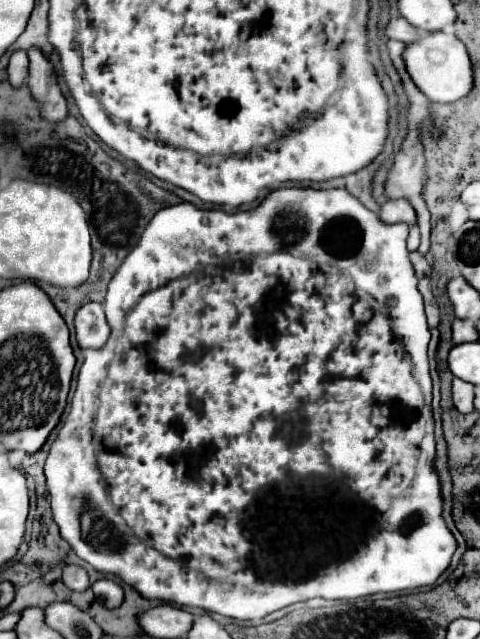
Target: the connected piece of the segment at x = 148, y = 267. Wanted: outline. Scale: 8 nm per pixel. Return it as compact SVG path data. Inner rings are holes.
M310 187L276 189L271 191L253 210L239 211L235 214L228 214L224 210L200 210L190 202L162 208L150 220L140 242L126 256L126 260L122 262L122 266L116 270L114 278L110 280L108 294L102 306L106 310L106 318L112 328L112 334L104 348L84 352L84 364L78 374L76 391L72 398L72 410L64 426L60 428L58 438L52 442L50 454L44 464L44 474L48 480L50 498L52 498L54 522L58 524L62 538L76 550L76 554L82 560L90 562L102 574L112 574L112 576L122 578L126 584L130 584L136 592L140 592L146 598L156 598L156 600L172 602L180 606L198 606L208 612L218 612L222 616L230 616L236 620L256 620L274 612L274 590L278 588L278 584L284 584L282 578L300 578L304 574L316 572L322 566L326 566L324 598L328 600L352 600L352 598L362 598L362 596L370 596L378 592L400 592L400 590L412 590L424 584L434 584L438 576L448 568L452 554L456 550L456 540L452 532L448 530L446 522L442 520L440 482L432 468L436 444L434 444L434 418L432 418L432 406L430 406L432 378L428 372L428 356L426 356L430 332L426 326L422 294L416 288L418 278L408 260L406 238L408 238L406 224L380 222L380 218L374 212L370 212L358 198L350 196L348 190L314 190ZM338 492L358 494L358 498L364 504L380 512L378 524L374 526L374 530L370 531L371 533L373 531L373 535L364 538L360 548L358 548L356 530L338 530L338 538L334 538L334 522L324 522L327 503L330 502L330 498L334 498L334 494L338 495ZM276 504L280 504L282 510L286 508L288 516L292 512L292 518L290 518L292 528L294 524L296 528L300 528L300 520L302 520L304 530L284 528L286 524L280 524L278 518L274 518L272 522L270 512L272 508L278 508ZM230 562L242 562L242 566L254 566L256 580L248 572L248 576L242 578L242 582L238 584L232 584L232 582L222 584L222 582L214 582L198 574L200 568L232 568Z

